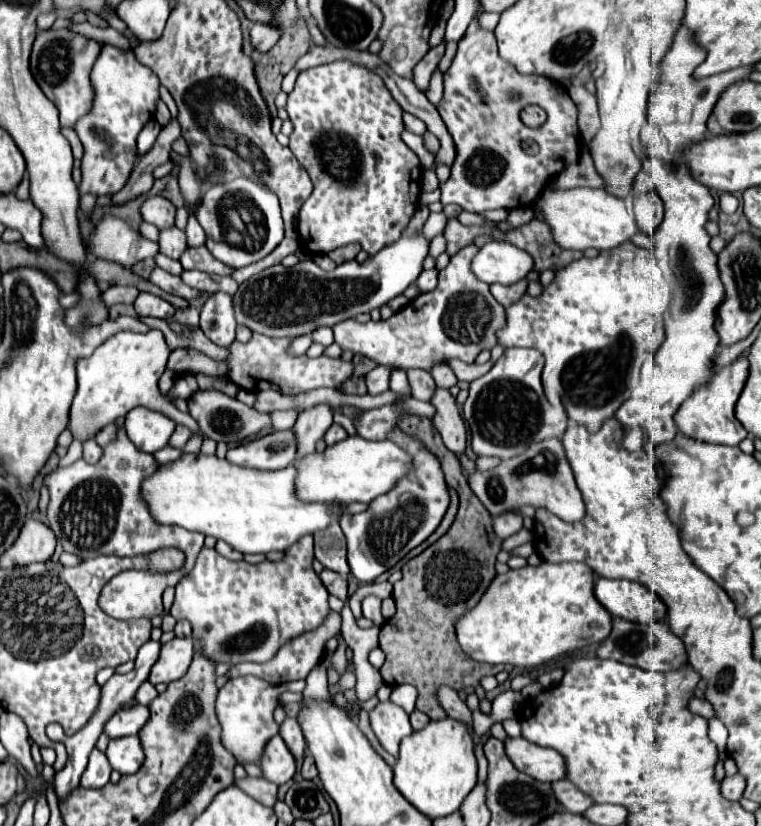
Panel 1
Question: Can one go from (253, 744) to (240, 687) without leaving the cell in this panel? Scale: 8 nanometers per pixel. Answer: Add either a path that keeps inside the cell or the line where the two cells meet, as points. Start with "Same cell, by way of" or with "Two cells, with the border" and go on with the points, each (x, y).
Same cell, by way of (249, 732), (248, 703)

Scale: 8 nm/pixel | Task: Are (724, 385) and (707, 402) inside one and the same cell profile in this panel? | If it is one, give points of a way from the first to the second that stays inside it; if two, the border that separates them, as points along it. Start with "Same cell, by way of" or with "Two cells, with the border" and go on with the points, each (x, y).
Same cell, by way of (716, 394)

